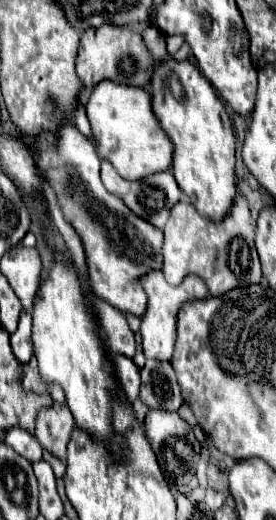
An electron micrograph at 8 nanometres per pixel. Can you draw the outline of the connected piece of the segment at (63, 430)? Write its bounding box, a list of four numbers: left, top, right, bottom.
[37,403,75,463]

